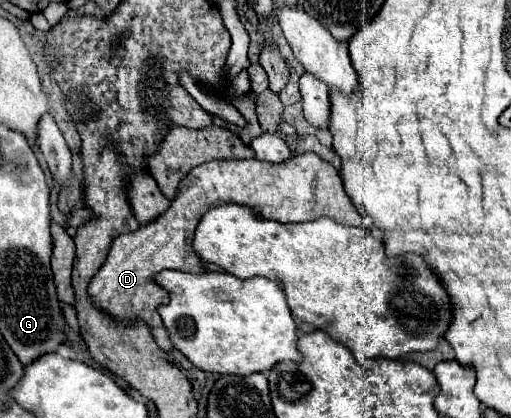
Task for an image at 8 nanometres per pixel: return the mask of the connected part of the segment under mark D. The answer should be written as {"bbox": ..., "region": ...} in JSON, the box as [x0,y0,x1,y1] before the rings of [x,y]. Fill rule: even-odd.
{"bbox":[89,153,363,325],"region":[[[303,153],[285,163],[265,163],[259,159],[243,161],[209,161],[183,177],[177,197],[169,209],[157,219],[141,225],[133,233],[113,239],[109,255],[93,281],[89,283],[89,295],[105,313],[113,313],[119,321],[129,317],[141,317],[147,325],[163,325],[157,315],[157,305],[169,303],[169,293],[153,281],[153,277],[165,269],[203,273],[205,263],[193,249],[193,231],[203,213],[211,207],[235,203],[255,209],[261,217],[279,223],[301,223],[317,217],[333,217],[345,225],[363,227],[363,217],[355,211],[353,201],[343,189],[343,181],[337,169],[319,159],[315,153]]]}

